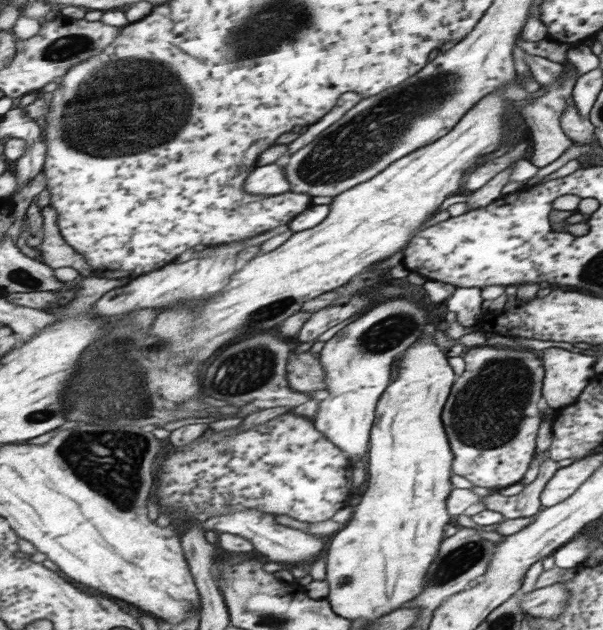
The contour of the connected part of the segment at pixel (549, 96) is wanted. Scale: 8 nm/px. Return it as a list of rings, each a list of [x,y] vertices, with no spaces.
[[[564,63],[564,65],[565,67],[560,77],[553,84],[541,86],[541,88],[545,89],[545,93],[537,98],[532,98],[532,100],[529,100],[530,103],[521,109],[521,116],[531,133],[531,141],[528,146],[530,149],[528,152],[530,158],[528,160],[537,168],[543,168],[543,166],[547,166],[547,164],[553,162],[553,160],[557,160],[557,158],[565,152],[565,149],[573,144],[561,131],[560,116],[562,115],[564,106],[566,106],[565,104],[567,104],[567,98],[569,98],[571,94],[578,74],[572,66],[566,63]]]

